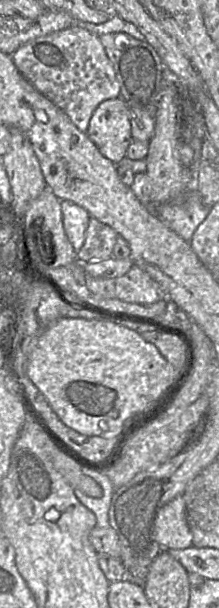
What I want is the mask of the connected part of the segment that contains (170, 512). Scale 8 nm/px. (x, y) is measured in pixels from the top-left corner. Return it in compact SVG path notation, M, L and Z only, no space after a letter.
M178 496L162 506L152 522L152 535L157 544L166 550L184 550L194 547L193 535L187 522L186 504Z

